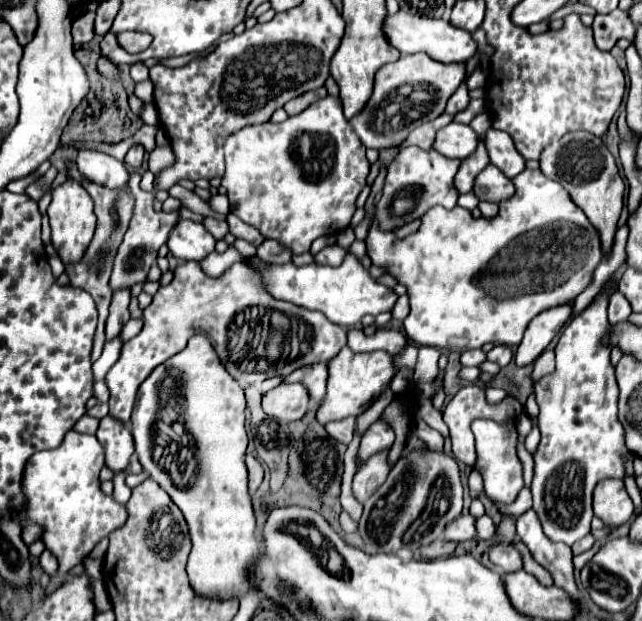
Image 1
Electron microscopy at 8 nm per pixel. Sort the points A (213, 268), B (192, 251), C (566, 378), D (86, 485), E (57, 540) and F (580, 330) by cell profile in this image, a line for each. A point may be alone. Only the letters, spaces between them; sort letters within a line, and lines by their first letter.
A
B
C F
D E

